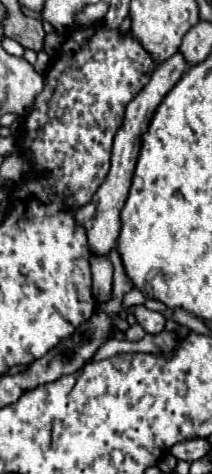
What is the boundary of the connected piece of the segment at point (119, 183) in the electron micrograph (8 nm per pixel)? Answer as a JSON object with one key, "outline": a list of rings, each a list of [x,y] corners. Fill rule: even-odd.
{"outline":[[[175,52],[171,58],[167,58],[165,62],[161,62],[149,84],[127,104],[127,110],[125,110],[125,120],[123,120],[123,126],[119,128],[117,136],[115,136],[115,142],[113,142],[113,154],[111,154],[111,170],[105,178],[105,182],[99,186],[99,190],[95,192],[93,200],[79,208],[75,212],[75,218],[79,224],[85,226],[87,230],[87,238],[89,238],[89,250],[91,254],[99,254],[99,256],[109,256],[111,250],[117,246],[117,236],[119,236],[119,230],[121,230],[121,220],[119,220],[119,214],[121,214],[121,208],[125,206],[125,200],[127,200],[127,194],[129,194],[129,186],[131,186],[131,178],[133,178],[133,170],[135,170],[135,162],[137,162],[137,156],[139,156],[139,146],[141,146],[141,134],[147,130],[149,126],[149,120],[153,116],[153,112],[157,110],[157,106],[161,104],[161,100],[165,98],[165,94],[179,82],[179,78],[183,76],[183,72],[187,70],[187,60],[181,52]]]}

